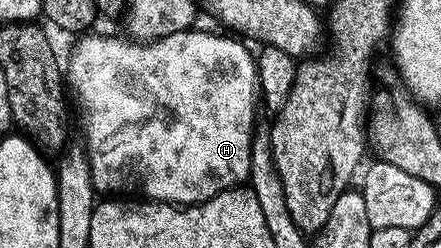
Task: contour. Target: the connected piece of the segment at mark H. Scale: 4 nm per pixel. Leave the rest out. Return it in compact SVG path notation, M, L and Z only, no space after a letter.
M190 30L173 34L158 42L145 43L127 38L118 40L115 36L91 36L76 46L75 53L71 56L71 88L75 91L76 98L79 99L79 108L83 111L83 124L87 127L85 147L88 156L90 156L92 182L96 193L143 194L145 196L142 197L156 203L194 206L204 204L207 200L211 200L223 192L238 189L250 181L251 154L257 139L257 133L255 133L255 91L258 93L261 88L256 57L251 57L251 52L246 48L247 44L242 39L232 38L227 34L217 36L197 31Z

